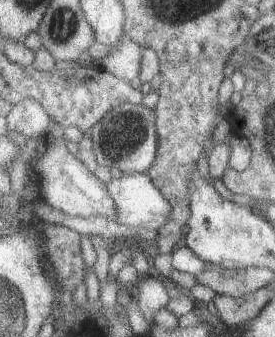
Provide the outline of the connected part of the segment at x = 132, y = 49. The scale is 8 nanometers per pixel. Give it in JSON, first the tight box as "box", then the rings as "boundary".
{"box":[101,41,144,81],"boundary":[[[122,41],[114,47],[114,52],[101,60],[102,68],[111,71],[124,80],[131,81],[140,77],[144,58],[144,46],[140,43]]]}

